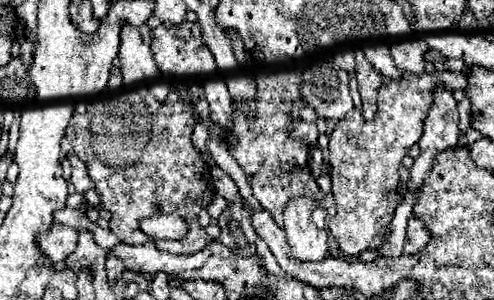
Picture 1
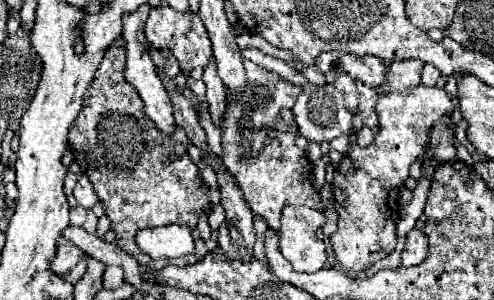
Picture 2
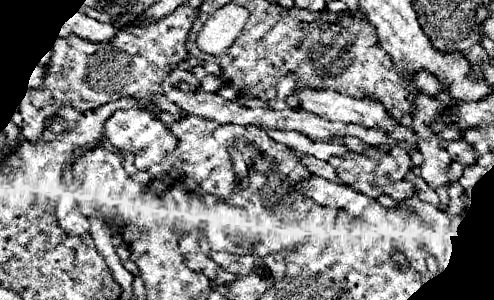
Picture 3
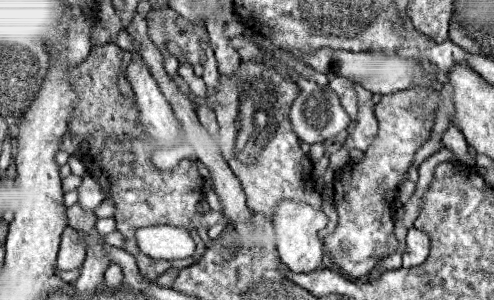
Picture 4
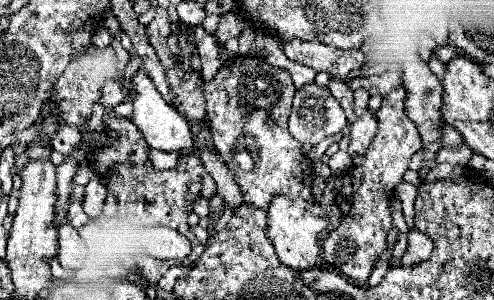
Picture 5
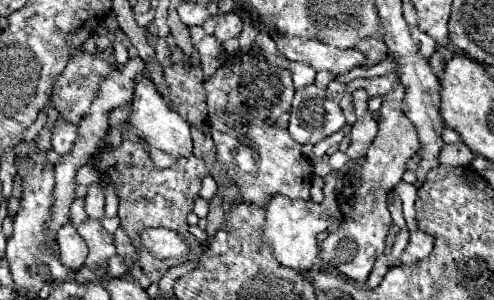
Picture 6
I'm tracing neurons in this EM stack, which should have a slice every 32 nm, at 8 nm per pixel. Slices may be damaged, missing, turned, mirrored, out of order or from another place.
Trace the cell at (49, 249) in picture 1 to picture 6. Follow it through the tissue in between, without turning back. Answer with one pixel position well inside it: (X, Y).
(73, 249)

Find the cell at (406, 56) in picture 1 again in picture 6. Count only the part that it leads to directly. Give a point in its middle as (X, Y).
(379, 86)

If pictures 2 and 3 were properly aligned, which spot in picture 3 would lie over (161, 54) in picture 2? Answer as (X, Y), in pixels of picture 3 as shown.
(370, 143)

